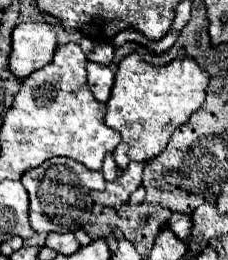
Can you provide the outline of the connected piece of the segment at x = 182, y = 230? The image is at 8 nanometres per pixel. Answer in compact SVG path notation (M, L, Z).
M174 213L162 227L170 229L180 241L186 241L186 235L190 235L190 215Z

